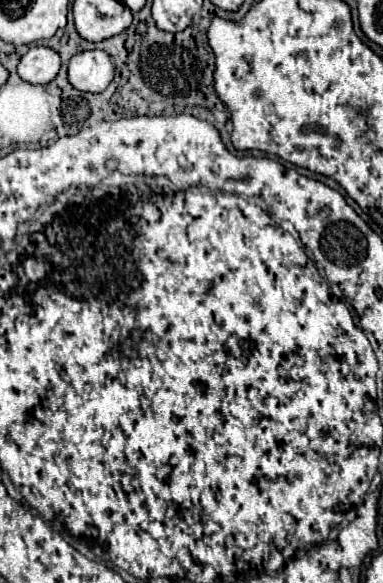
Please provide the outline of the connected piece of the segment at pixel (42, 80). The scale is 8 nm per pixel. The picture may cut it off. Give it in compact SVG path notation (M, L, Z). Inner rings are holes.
M33 46L19 62L17 74L29 84L47 84L57 76L61 58L55 50L45 46Z

